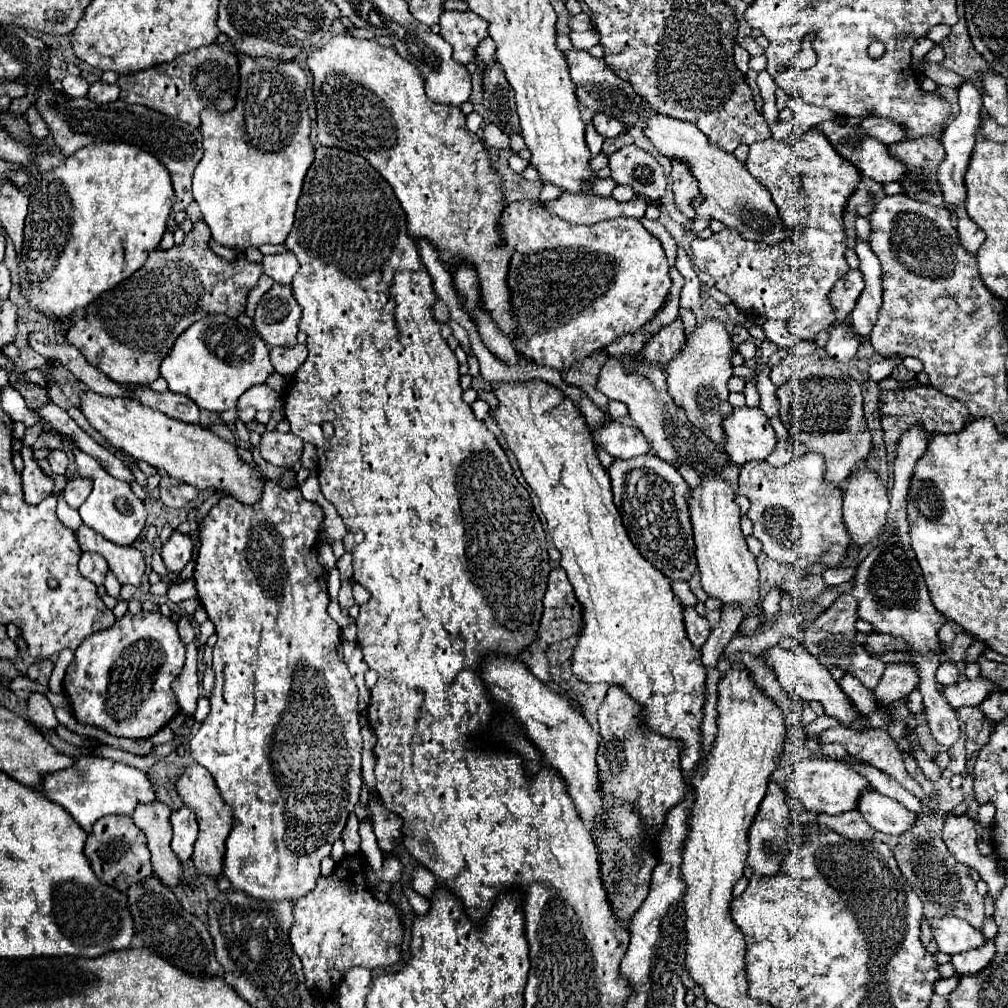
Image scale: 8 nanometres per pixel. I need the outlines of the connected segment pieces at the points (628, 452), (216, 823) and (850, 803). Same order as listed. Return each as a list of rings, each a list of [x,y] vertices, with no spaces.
[[[615,420],[597,424],[595,428],[591,428],[591,436],[595,446],[607,450],[613,458],[619,458],[619,460],[627,460],[627,458],[635,458],[651,452],[651,446],[643,438],[641,430]]]
[[[189,764],[187,768],[183,768],[181,776],[175,782],[177,792],[183,800],[183,804],[191,810],[195,810],[195,818],[199,824],[199,838],[195,842],[195,850],[193,850],[193,864],[197,868],[197,872],[215,878],[221,874],[221,862],[223,862],[223,852],[225,852],[225,840],[231,832],[233,826],[233,814],[231,810],[227,810],[227,806],[223,804],[219,790],[209,774],[207,768],[203,768],[201,764]]]
[[[829,756],[823,758],[807,758],[797,762],[797,770],[787,776],[785,780],[787,790],[793,798],[797,798],[807,812],[817,814],[841,814],[849,812],[857,806],[857,798],[863,790],[871,788],[865,778],[855,774],[855,770],[849,770],[849,766],[843,760],[835,760]]]

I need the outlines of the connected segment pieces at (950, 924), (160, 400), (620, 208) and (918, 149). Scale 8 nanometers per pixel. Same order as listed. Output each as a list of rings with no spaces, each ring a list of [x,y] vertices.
[[[939,918],[931,922],[931,928],[939,950],[945,954],[961,954],[987,942],[987,938],[979,930],[967,926],[967,922],[959,918]]]
[[[135,386],[135,390],[137,390],[135,398],[141,404],[161,410],[169,418],[189,422],[189,424],[199,424],[199,406],[195,402],[191,402],[191,398],[187,398],[183,394],[175,394],[175,392],[157,394],[151,388],[141,388],[141,386]]]
[[[563,194],[557,200],[543,202],[543,208],[547,208],[551,214],[571,224],[595,224],[619,216],[643,218],[647,204],[641,198],[633,198],[629,202],[617,202],[615,198],[597,198],[597,196],[587,198],[581,194]]]
[[[919,138],[911,142],[897,142],[889,146],[893,158],[905,166],[905,174],[899,184],[905,190],[905,196],[917,202],[943,200],[937,170],[943,162],[945,150],[937,138]]]

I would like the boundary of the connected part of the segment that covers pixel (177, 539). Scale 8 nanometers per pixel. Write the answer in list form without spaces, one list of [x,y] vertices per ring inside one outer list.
[[[173,532],[171,538],[167,540],[167,544],[163,544],[161,548],[161,556],[163,556],[163,562],[165,562],[165,568],[167,572],[181,572],[183,566],[191,560],[191,540],[187,534],[179,534],[179,532]]]

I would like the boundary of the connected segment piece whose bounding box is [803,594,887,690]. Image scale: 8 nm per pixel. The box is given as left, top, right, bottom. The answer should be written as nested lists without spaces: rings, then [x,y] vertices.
[[[841,594],[833,604],[831,608],[827,608],[823,612],[823,618],[817,618],[815,620],[815,626],[813,630],[817,632],[815,634],[809,634],[805,632],[805,648],[809,654],[813,654],[815,658],[819,658],[819,662],[825,666],[825,668],[841,668],[845,674],[851,674],[851,676],[857,676],[869,690],[873,690],[877,686],[877,680],[879,676],[883,674],[885,670],[885,662],[879,660],[879,658],[871,658],[863,646],[859,642],[855,642],[855,624],[857,620],[857,606],[855,606],[855,598],[851,598],[849,594]]]

